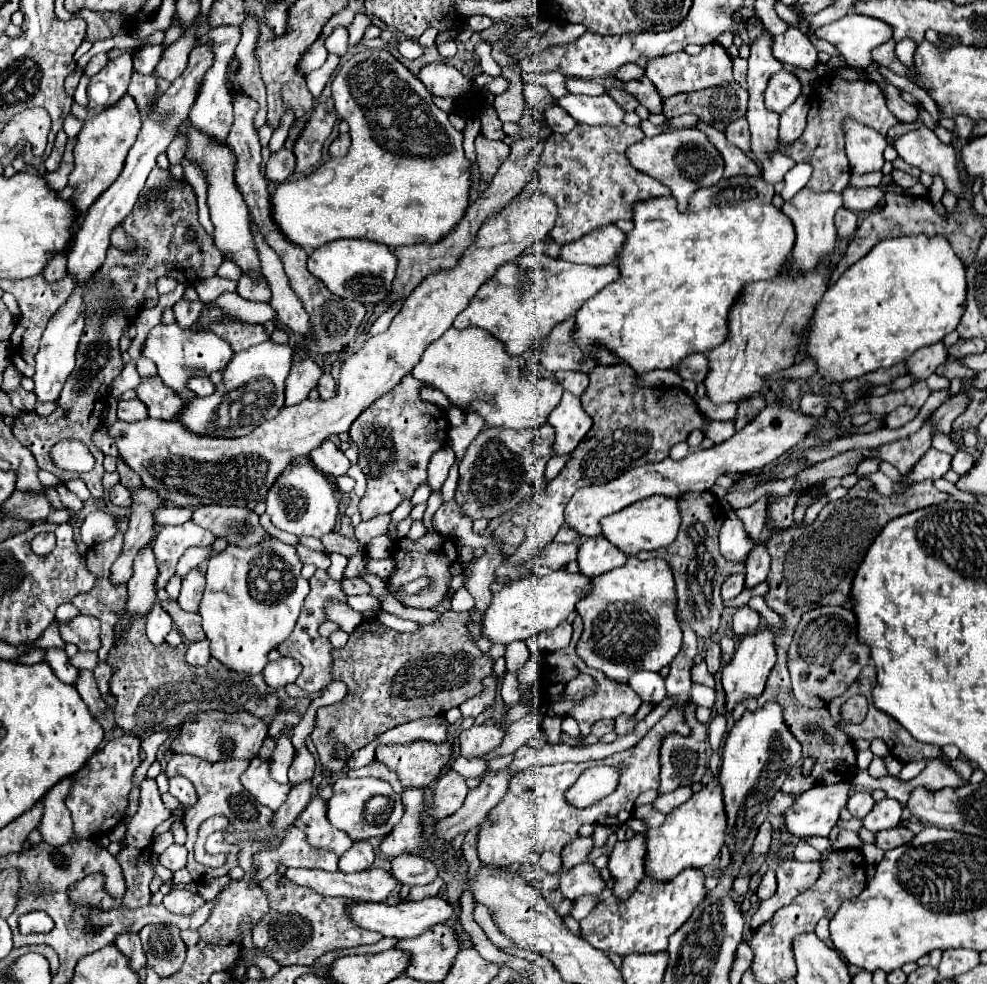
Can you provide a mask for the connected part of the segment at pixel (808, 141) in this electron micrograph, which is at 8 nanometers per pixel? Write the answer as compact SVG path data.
M826 77L822 79L820 89L816 91L816 99L810 103L810 113L808 113L808 125L800 139L796 139L792 145L778 145L778 149L786 155L790 155L796 163L810 163L812 165L812 179L808 187L812 191L824 193L824 191L834 191L840 193L850 181L850 165L846 159L846 149L844 149L844 133L842 133L842 119L850 115L856 121L876 129L878 133L886 135L888 129L898 125L900 121L890 113L886 107L886 99L882 91L878 89L876 83L860 79L854 83L846 83L840 77Z

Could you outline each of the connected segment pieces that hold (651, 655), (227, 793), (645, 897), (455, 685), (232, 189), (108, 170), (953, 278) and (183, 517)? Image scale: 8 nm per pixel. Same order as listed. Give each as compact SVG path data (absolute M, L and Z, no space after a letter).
M630 557L622 567L606 571L606 575L594 577L590 583L590 591L576 603L576 611L584 619L584 633L576 643L576 655L588 667L602 671L606 677L614 681L628 681L630 675L638 669L660 671L662 667L672 663L682 643L682 629L676 621L674 607L676 589L670 565L662 559L638 561L636 557Z
M172 755L172 759L168 761L168 767L166 767L166 775L168 777L176 777L176 775L184 775L186 779L192 781L196 793L198 793L198 803L194 807L190 807L186 813L184 813L184 825L186 825L186 831L188 831L188 839L186 839L186 849L188 849L188 863L186 863L186 869L188 873L192 875L192 879L196 883L206 883L214 877L220 877L220 875L228 875L228 871L234 867L230 865L230 861L218 869L210 869L210 867L202 867L200 863L196 863L192 859L192 833L198 833L198 827L204 819L212 817L212 815L224 815L228 817L228 831L250 831L250 833L264 833L268 827L270 827L270 819L272 819L272 811L260 803L254 801L254 797L242 787L240 783L240 775L242 771L246 771L248 763L246 761L230 761L230 763L210 763L210 761L204 761L204 759L198 759L194 755Z
M686 869L670 883L654 883L644 877L626 901L620 901L616 897L600 901L588 913L588 917L580 921L580 937L592 947L616 953L620 957L626 957L630 953L660 953L666 951L668 937L688 921L704 897L706 889L700 869Z
M446 611L434 623L420 625L418 631L398 633L370 617L354 629L346 647L332 651L334 681L344 681L350 695L342 703L318 709L318 723L310 737L326 769L346 767L346 761L336 757L338 743L354 753L400 723L444 715L484 689L482 679L492 675L494 661L470 641L466 621L470 621L468 613Z
M184 119L178 125L178 133L186 137L186 153L184 157L192 163L198 163L202 169L202 175L208 183L208 207L210 207L210 221L214 225L214 245L220 249L220 253L236 263L242 269L242 275L248 275L252 281L264 281L262 269L260 269L260 257L258 249L252 237L248 209L242 199L242 193L238 191L236 179L234 179L234 167L236 167L236 155L226 143L218 143L218 139L212 139L210 135L198 131L188 119Z
M124 95L114 107L104 109L102 113L90 117L84 123L84 127L78 135L76 147L74 147L76 161L74 161L74 169L70 173L70 179L68 179L68 185L74 187L70 201L76 207L78 217L80 217L80 219L76 219L74 227L78 227L78 223L86 215L88 207L118 179L118 175L124 167L124 159L128 155L128 149L134 145L140 127L142 127L142 117L140 117L138 107L130 95Z
M908 235L878 243L870 255L848 267L838 281L828 287L814 305L806 357L816 361L820 377L830 383L860 379L880 367L888 369L908 359L916 349L938 343L952 333L962 317L966 303L966 265L956 257L950 243L942 237Z
M162 505L154 511L154 523L156 525L178 525L184 521L190 521L192 511L190 509L182 509L176 505Z

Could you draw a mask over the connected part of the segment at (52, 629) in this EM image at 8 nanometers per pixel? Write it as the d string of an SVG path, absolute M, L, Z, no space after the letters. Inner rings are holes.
M52 623L52 625L44 631L44 635L42 635L32 647L40 647L40 649L48 649L48 647L64 647L64 641L62 641L62 637L60 637L60 631L58 631L56 625Z

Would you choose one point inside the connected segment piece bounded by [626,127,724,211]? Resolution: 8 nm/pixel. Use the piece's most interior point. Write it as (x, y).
(683, 159)

